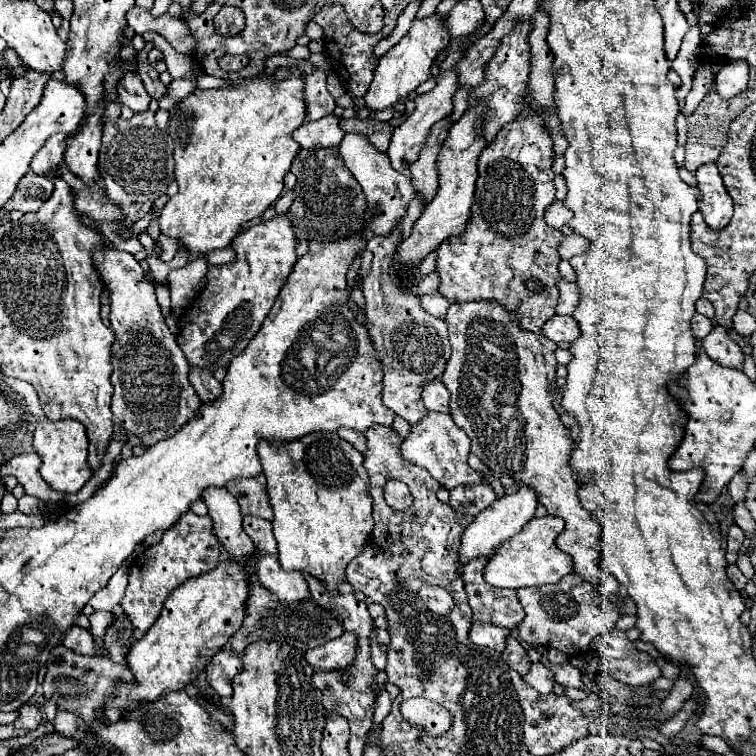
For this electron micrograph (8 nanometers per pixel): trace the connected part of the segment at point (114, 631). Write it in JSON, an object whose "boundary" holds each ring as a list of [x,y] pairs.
{"boundary":[[[122,613],[122,617],[114,615],[112,623],[108,625],[106,635],[104,635],[104,649],[106,649],[108,657],[116,663],[126,665],[124,661],[126,661],[126,655],[128,655],[132,643],[134,643],[134,625],[132,625],[132,621],[128,619],[126,613]]]}

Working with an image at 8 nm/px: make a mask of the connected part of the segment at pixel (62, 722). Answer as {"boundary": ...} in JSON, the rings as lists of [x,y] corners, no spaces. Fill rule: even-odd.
{"boundary":[[[58,711],[54,721],[54,731],[64,737],[76,737],[78,735],[78,719],[68,711]]]}

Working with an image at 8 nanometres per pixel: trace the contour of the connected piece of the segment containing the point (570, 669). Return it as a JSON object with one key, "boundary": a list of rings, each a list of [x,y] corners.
{"boundary":[[[536,647],[536,651],[542,655],[542,663],[554,673],[554,679],[566,688],[577,688],[584,690],[581,672],[570,663],[564,665],[552,665],[547,658],[544,647]]]}

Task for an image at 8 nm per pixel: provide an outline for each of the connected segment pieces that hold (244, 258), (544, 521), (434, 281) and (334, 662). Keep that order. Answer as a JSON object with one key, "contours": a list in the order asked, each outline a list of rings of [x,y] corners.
{"contours":[[[[282,213],[270,221],[244,229],[232,241],[232,249],[236,251],[234,261],[208,267],[206,287],[192,301],[188,315],[184,313],[178,321],[178,345],[190,365],[214,371],[218,367],[226,367],[232,357],[246,349],[294,269],[298,259],[296,243],[292,215]]],[[[546,515],[542,519],[532,519],[528,525],[516,535],[510,537],[504,545],[500,545],[500,553],[488,561],[484,579],[494,587],[508,587],[508,589],[520,589],[520,587],[532,587],[532,585],[548,585],[558,583],[562,577],[572,573],[572,557],[568,553],[562,553],[556,545],[556,537],[564,531],[564,521],[556,519],[552,515]]],[[[434,271],[434,273],[430,273],[430,275],[426,275],[426,277],[422,277],[422,279],[420,279],[420,283],[418,283],[418,295],[434,293],[434,291],[438,289],[440,279],[438,279],[438,275],[436,275],[436,273],[438,273],[438,271]]],[[[342,633],[342,637],[332,639],[320,647],[306,651],[306,661],[314,669],[332,671],[342,669],[352,663],[356,655],[356,635],[354,633]]]]}

